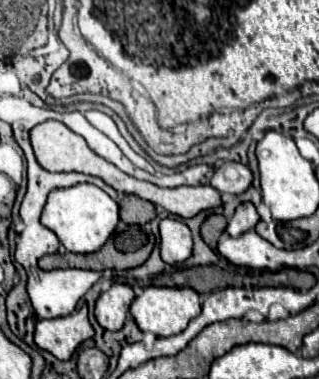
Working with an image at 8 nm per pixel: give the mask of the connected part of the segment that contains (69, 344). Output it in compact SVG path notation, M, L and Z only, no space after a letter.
M86 304L67 317L45 319L37 321L35 325L37 347L49 351L59 361L71 359L75 349L91 337L93 337L93 327L89 323Z

